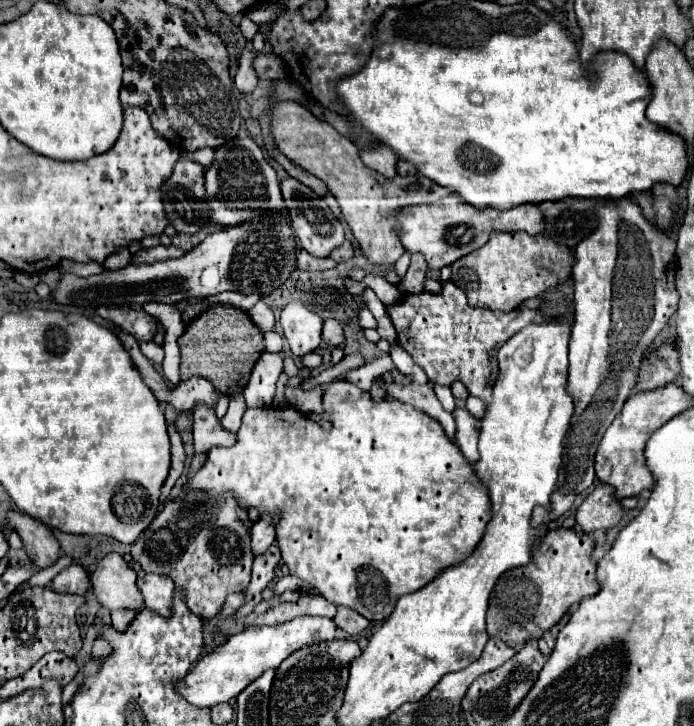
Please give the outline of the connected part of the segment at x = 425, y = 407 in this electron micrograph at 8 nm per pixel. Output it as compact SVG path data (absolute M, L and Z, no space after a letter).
M392 382L392 384L384 384L384 386L386 386L386 392L392 398L396 398L400 402L406 402L406 404L412 404L416 410L420 410L420 412L432 416L434 420L438 420L442 424L446 436L454 442L454 438L456 438L454 416L442 408L442 404L438 402L432 386L428 386L428 384L420 386L420 384L414 384L414 382L410 382L410 384Z

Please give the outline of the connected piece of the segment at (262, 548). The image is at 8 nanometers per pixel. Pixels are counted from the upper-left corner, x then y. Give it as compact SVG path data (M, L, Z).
M260 516L260 520L252 526L252 552L254 556L264 554L276 540L272 516Z

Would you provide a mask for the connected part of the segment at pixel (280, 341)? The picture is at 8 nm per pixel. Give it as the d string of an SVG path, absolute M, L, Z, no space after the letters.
M264 332L264 352L280 352L284 346L284 338L278 334L278 332Z

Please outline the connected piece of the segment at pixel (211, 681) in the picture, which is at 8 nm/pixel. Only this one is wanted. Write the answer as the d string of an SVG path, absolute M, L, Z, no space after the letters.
M298 616L278 626L248 628L240 634L230 636L226 644L200 658L198 664L180 682L176 682L176 690L198 708L212 708L220 702L228 702L230 698L236 698L250 682L262 676L262 672L266 672L268 668L278 668L292 652L300 650L302 646L310 646L320 640L334 640L336 628L338 626L334 624L334 620L320 616Z

